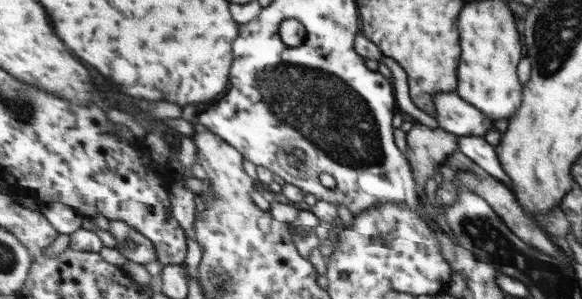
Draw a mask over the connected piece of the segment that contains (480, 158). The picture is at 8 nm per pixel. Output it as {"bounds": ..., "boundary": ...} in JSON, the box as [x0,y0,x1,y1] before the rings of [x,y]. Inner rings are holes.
{"bounds":[457,136,512,188],"boundary":[[[457,136],[458,150],[474,163],[485,169],[489,175],[499,180],[504,186],[512,188],[510,177],[504,173],[495,146],[478,136]]]}

